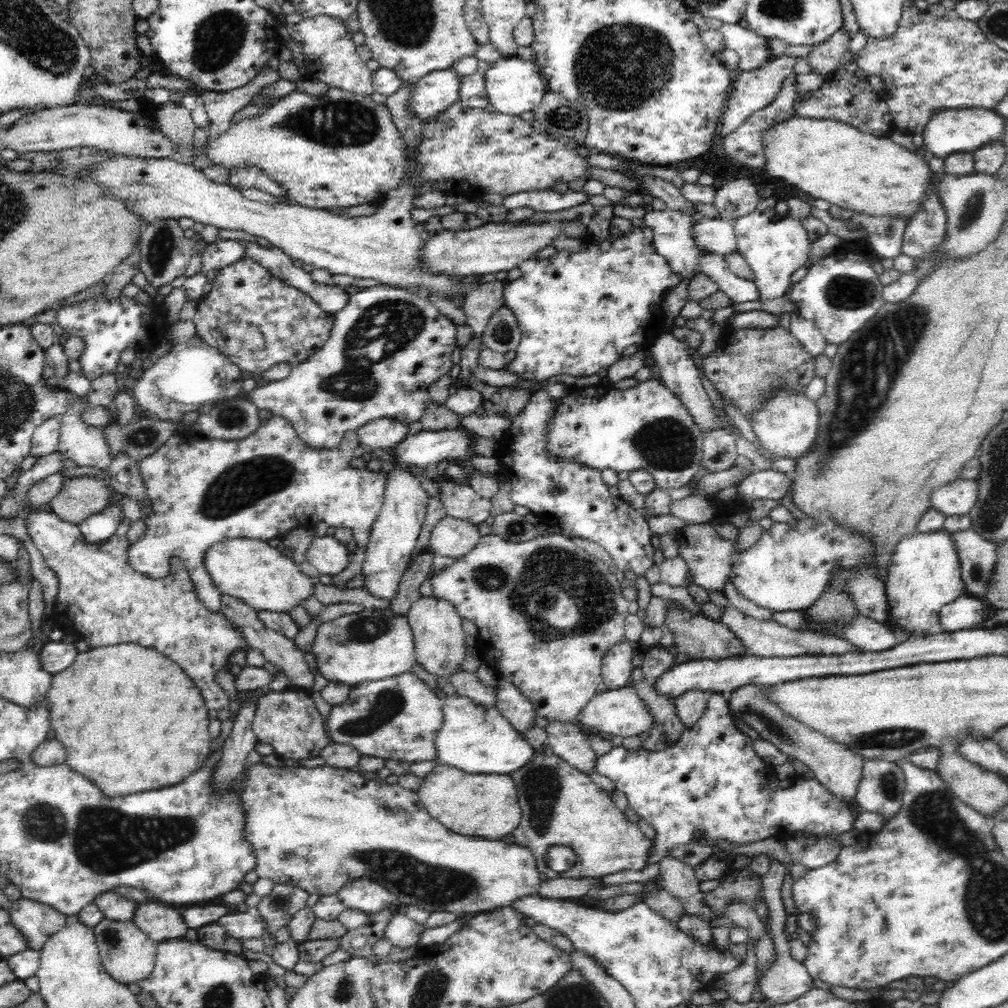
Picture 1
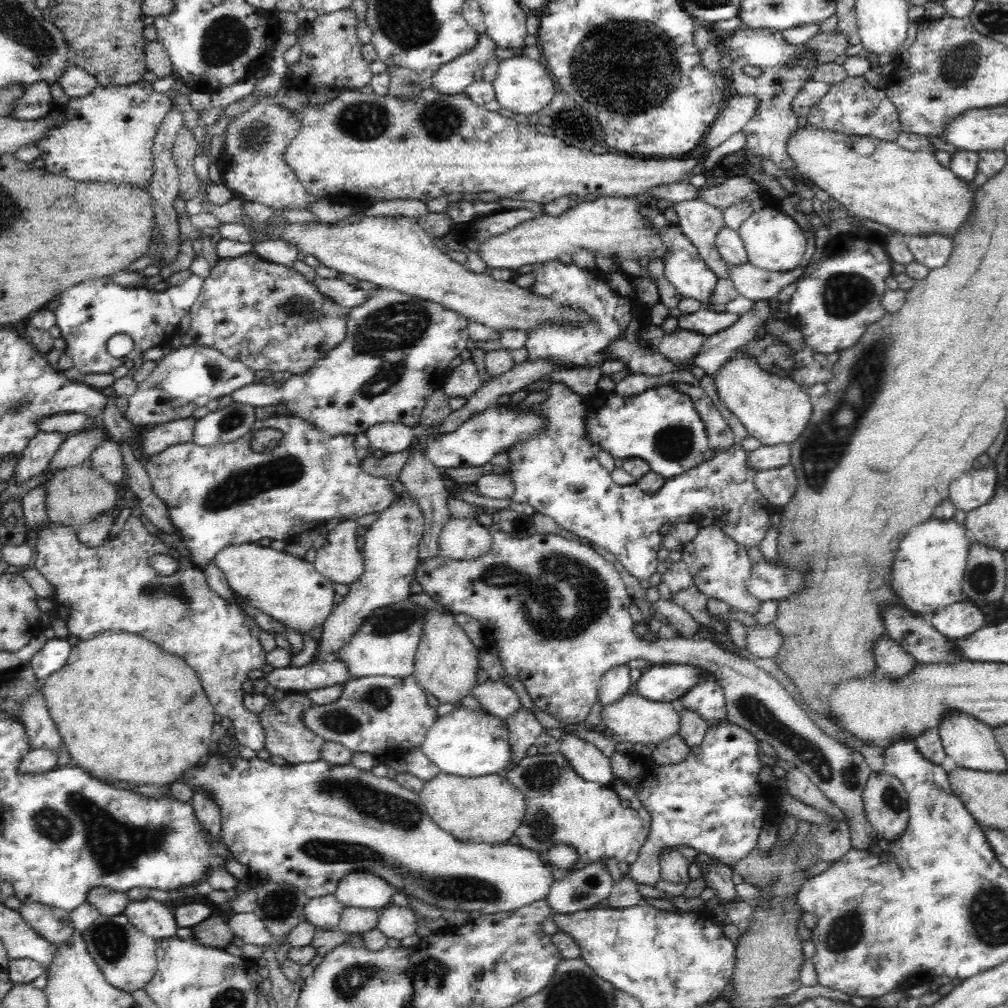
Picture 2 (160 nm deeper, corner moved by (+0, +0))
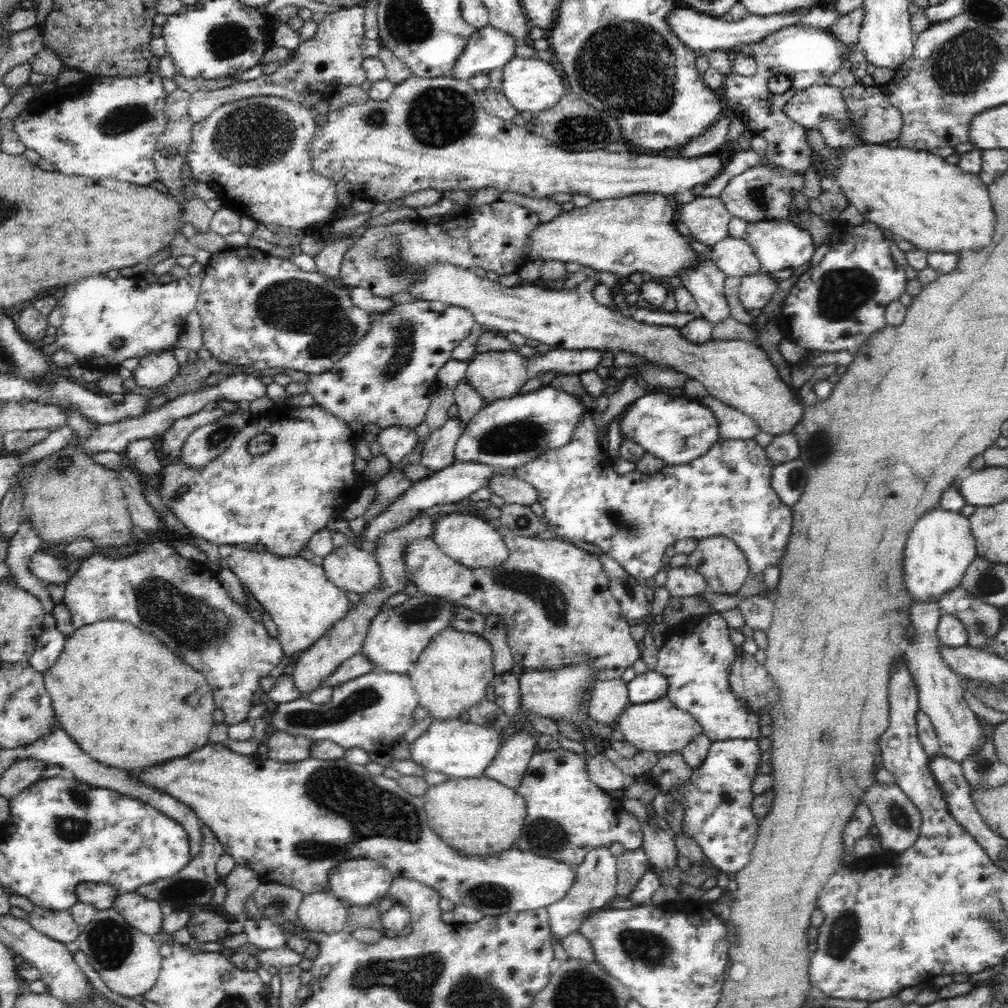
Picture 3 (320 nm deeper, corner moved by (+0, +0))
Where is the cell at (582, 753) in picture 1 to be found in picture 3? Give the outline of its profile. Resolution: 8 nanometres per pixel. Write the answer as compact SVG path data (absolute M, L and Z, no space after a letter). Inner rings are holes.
M585 752L583 754L590 780L604 791L624 790L637 779L623 774L617 763L609 760L603 752L596 756L590 756Z

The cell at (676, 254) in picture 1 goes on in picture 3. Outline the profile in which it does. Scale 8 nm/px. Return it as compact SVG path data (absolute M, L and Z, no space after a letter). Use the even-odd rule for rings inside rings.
M696 254L696 263L678 274L680 284L694 296L701 316L711 324L720 324L731 316L730 305L724 294L726 275L704 254Z

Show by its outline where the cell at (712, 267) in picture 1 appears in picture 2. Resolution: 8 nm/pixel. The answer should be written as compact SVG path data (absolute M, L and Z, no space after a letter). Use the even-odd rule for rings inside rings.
M698 200L672 204L679 216L681 231L698 247L700 257L718 278L729 278L730 270L721 259L716 246L716 234L725 226L722 209Z

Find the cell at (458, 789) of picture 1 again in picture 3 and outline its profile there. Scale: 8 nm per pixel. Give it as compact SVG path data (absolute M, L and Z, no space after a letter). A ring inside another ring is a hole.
M449 778L429 786L424 797L427 821L432 831L456 853L468 856L500 855L513 849L521 836L527 815L523 796L496 779Z

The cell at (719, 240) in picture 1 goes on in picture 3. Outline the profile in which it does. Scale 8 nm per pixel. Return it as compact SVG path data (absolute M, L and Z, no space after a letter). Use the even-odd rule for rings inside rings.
M731 236L712 246L711 259L726 276L744 277L766 271L753 248L744 239Z

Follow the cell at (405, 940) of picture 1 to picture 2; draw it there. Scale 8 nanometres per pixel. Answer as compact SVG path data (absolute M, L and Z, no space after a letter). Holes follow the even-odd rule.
M390 904L381 909L377 929L388 938L402 940L415 933L417 918L412 909Z

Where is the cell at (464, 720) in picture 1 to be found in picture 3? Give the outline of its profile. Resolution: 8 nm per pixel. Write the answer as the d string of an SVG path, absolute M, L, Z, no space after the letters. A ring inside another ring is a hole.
M466 718L436 720L409 746L410 758L427 770L441 772L449 778L482 778L498 749L503 744L503 734L513 723L500 729L476 725Z

